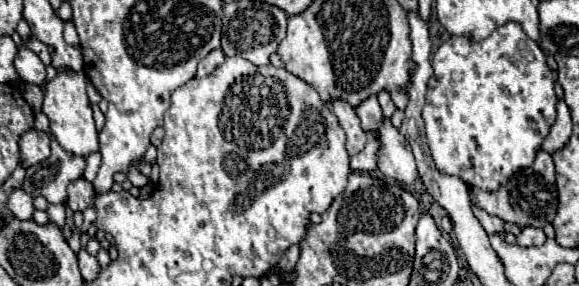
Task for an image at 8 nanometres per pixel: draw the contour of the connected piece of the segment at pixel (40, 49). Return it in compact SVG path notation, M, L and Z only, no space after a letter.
M30 39L30 41L24 41L24 47L30 47L46 65L50 65L50 53L48 53L48 47L44 43L40 43L38 39Z

